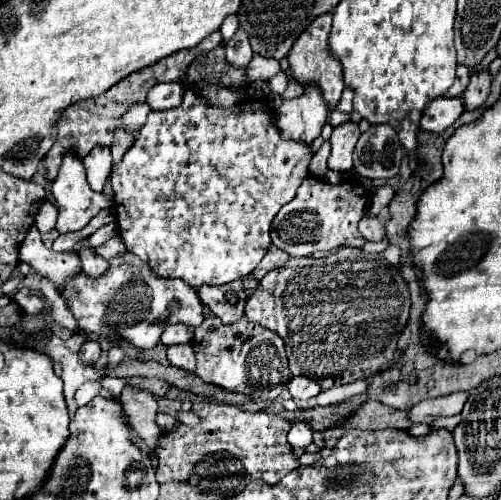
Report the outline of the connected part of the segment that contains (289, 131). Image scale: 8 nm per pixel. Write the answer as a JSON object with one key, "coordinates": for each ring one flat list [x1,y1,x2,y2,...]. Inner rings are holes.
{"coordinates":[[308,84,308,88,304,88,298,98,282,100,280,108,276,110,276,126,286,138,312,144,312,140,320,136,328,112,330,108,322,90,316,88,316,84]]}

